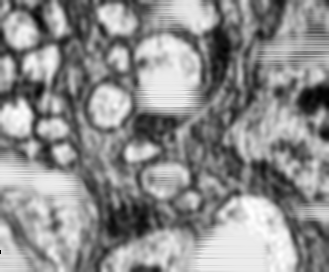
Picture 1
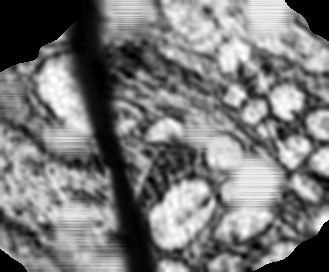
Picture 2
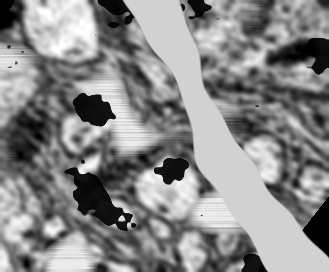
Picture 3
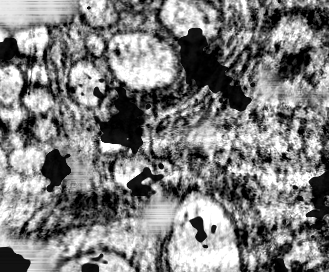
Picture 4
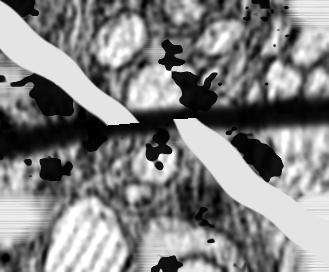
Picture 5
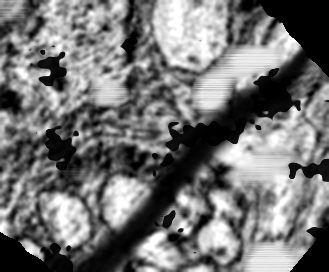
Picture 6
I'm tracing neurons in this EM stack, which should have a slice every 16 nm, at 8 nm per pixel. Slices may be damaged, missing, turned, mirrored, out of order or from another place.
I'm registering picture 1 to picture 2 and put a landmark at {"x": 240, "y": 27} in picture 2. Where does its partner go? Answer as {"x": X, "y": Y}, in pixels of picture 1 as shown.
{"x": 34, "y": 201}

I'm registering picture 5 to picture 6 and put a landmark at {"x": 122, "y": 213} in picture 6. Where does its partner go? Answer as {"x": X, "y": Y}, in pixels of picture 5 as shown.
{"x": 156, "y": 83}

